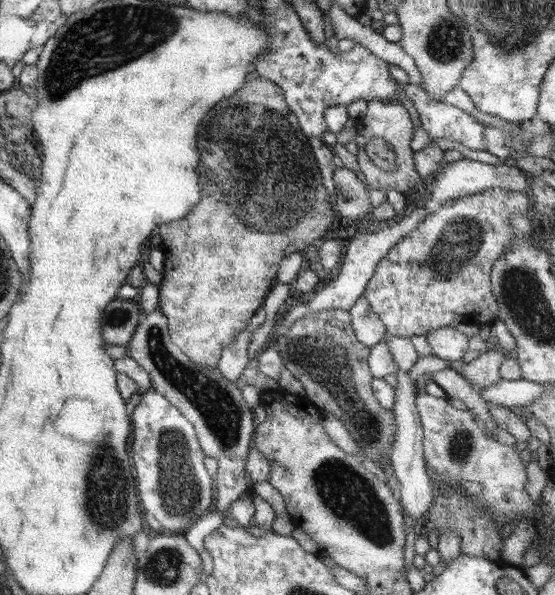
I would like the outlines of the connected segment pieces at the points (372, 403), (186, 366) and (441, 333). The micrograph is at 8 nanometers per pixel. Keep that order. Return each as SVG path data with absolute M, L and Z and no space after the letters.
M350 311L307 312L302 318L295 320L286 334L276 339L274 348L280 352L285 367L302 382L308 406L338 417L366 454L366 457L361 459L363 465L369 467L370 472L385 479L380 457L388 458L395 440L396 422L393 413L382 408L373 396L373 376L367 360L371 348L356 338Z
M159 308L152 310L140 320L134 336L130 338L130 342L125 346L128 356L136 360L150 375L152 388L168 399L170 404L194 426L205 456L216 459L218 471L214 475L215 504L213 508L224 513L235 500L249 493L251 477L246 471L245 465L248 453L251 450L256 426L254 410L250 409L250 406L242 397L241 389L235 382L226 379L217 368L196 364L196 362L192 362L186 357L186 354L172 341L169 333L168 317Z
M448 326L430 331L425 336L434 355L450 361L461 360L468 349L470 339L466 333Z

